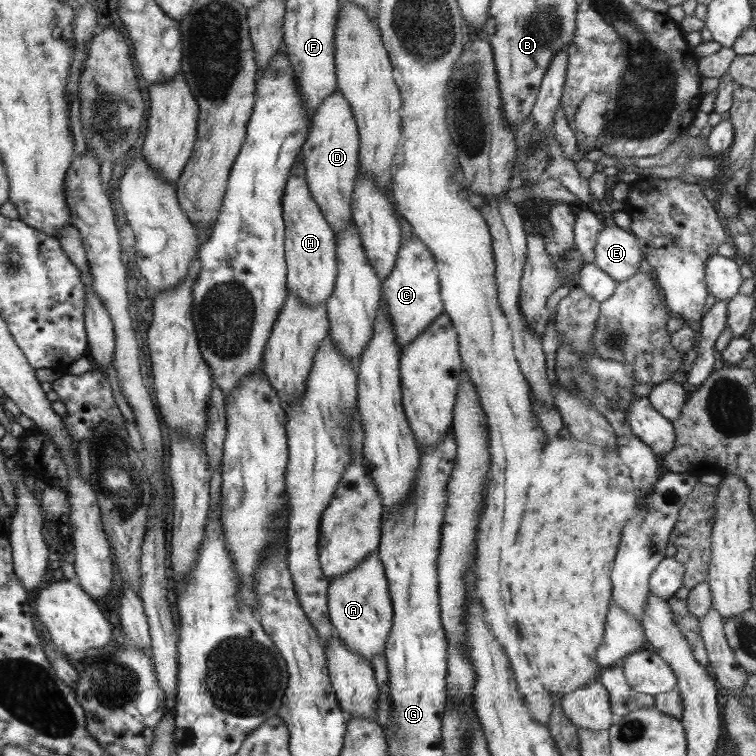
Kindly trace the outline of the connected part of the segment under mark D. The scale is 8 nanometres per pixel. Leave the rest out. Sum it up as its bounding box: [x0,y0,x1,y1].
[302,90,360,234]

